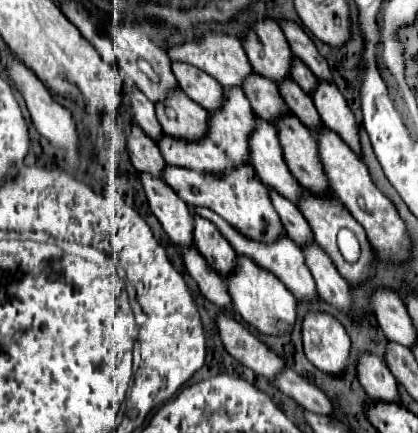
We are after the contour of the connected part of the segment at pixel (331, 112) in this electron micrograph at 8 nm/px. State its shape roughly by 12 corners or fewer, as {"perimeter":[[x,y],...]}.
{"perimeter":[[318,84],[312,100],[324,124],[358,156],[358,124],[334,84]]}

